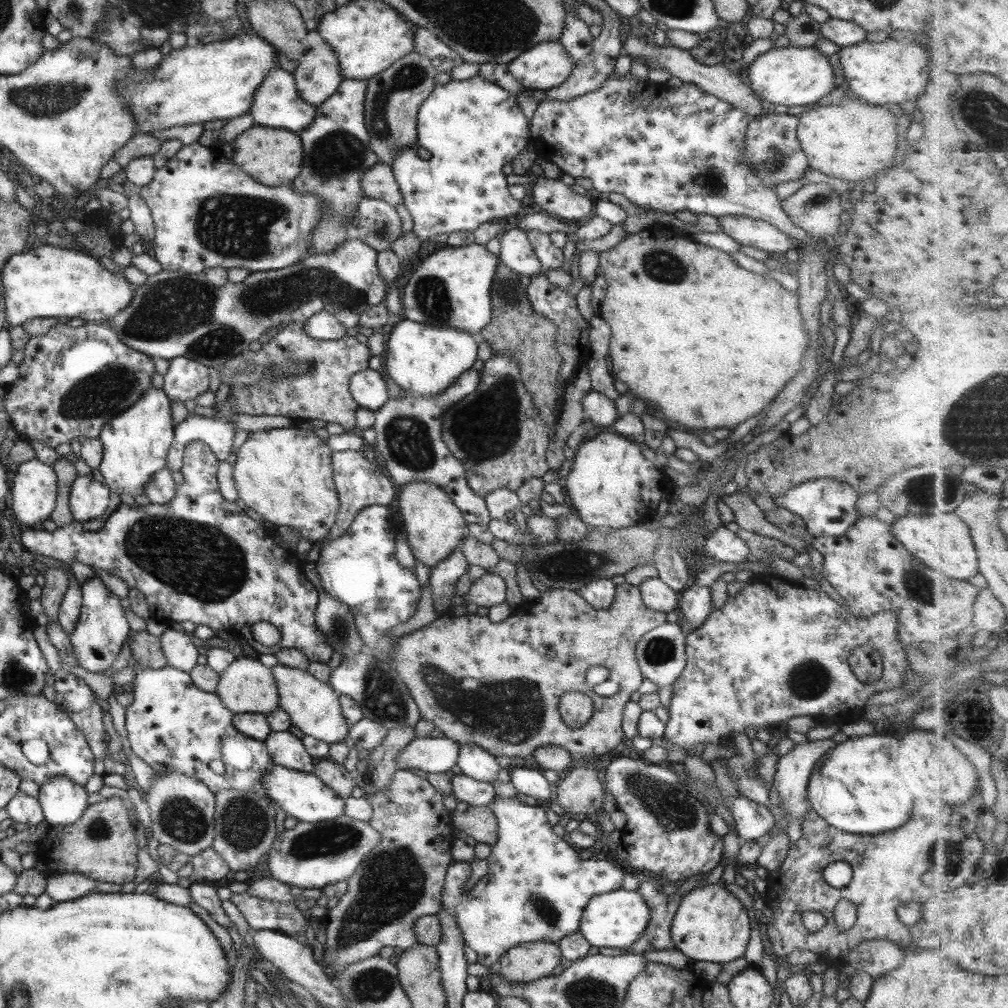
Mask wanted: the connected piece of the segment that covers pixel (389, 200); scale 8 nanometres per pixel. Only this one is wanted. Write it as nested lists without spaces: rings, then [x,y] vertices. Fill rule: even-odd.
[[[376,163],[365,170],[360,185],[363,195],[367,198],[382,200],[392,207],[402,204],[399,187],[388,165]]]

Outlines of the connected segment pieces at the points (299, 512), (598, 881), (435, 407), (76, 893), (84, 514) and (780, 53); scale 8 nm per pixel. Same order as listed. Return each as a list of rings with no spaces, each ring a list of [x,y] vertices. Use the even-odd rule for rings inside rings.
[[[289,427],[250,432],[235,450],[232,479],[237,496],[249,510],[253,510],[281,531],[291,528],[310,542],[325,539],[335,522],[340,503],[332,478],[331,453],[331,448],[309,430]]]
[[[496,795],[495,798],[493,798],[493,804],[491,804],[490,808],[491,811],[493,811],[493,815],[495,815],[495,821],[497,821],[497,841],[495,841],[495,843],[490,846],[491,850],[489,857],[485,860],[485,862],[487,862],[487,873],[479,878],[476,884],[473,884],[471,888],[464,891],[463,889],[460,889],[460,886],[461,884],[467,884],[467,880],[470,875],[469,863],[455,862],[449,864],[445,873],[443,890],[441,891],[441,909],[447,910],[449,914],[453,914],[453,916],[455,916],[455,920],[457,920],[457,926],[459,926],[459,930],[461,930],[463,943],[471,950],[475,951],[476,962],[481,964],[481,966],[493,968],[497,963],[497,960],[499,960],[501,954],[513,946],[537,941],[557,943],[564,936],[573,934],[578,930],[581,913],[583,912],[587,902],[589,902],[589,899],[595,895],[621,889],[623,872],[619,870],[619,866],[613,866],[613,864],[611,864],[611,862],[607,862],[607,860],[583,860],[580,858],[578,856],[578,849],[574,848],[564,837],[559,837],[553,833],[552,827],[549,826],[547,819],[545,818],[545,810],[543,810],[539,804],[530,806],[517,800],[516,797],[508,798]]]
[[[469,368],[447,387],[447,390],[436,392],[435,395],[422,397],[401,390],[397,399],[387,399],[381,408],[374,411],[372,424],[375,431],[373,451],[380,457],[382,471],[396,482],[395,486],[403,486],[407,482],[429,482],[439,486],[460,510],[461,518],[466,525],[487,525],[492,518],[489,517],[483,499],[467,485],[463,465],[451,455],[443,443],[441,416],[449,406],[473,392],[478,386],[478,381],[478,372]]]
[[[54,872],[46,878],[45,894],[53,902],[75,900],[89,893],[95,893],[97,882],[83,874]]]
[[[77,474],[70,486],[68,505],[76,522],[100,517],[107,508],[108,488],[91,475]]]
[[[772,47],[767,52],[756,56],[747,67],[749,89],[760,98],[777,106],[805,106],[817,103],[835,88],[833,70],[828,56],[817,51],[815,47],[797,48]]]

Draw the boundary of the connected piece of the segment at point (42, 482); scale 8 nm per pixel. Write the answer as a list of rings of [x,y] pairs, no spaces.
[[[37,458],[16,466],[10,510],[21,524],[31,526],[45,520],[54,509],[56,496],[56,474],[51,467]]]

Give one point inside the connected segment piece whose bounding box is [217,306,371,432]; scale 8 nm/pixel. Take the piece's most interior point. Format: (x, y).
(291, 375)

